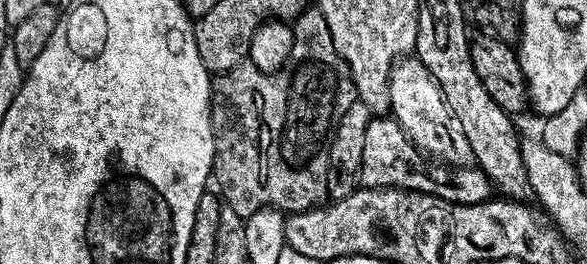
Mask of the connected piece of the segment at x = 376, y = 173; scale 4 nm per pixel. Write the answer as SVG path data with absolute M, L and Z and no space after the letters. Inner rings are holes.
M371 117L368 132L364 136L361 185L414 190L417 193L434 194L446 201L462 205L491 201L492 185L482 169L442 168L437 174L422 157L424 157L423 151L411 142L410 137L403 132L402 126L394 121L393 117Z

